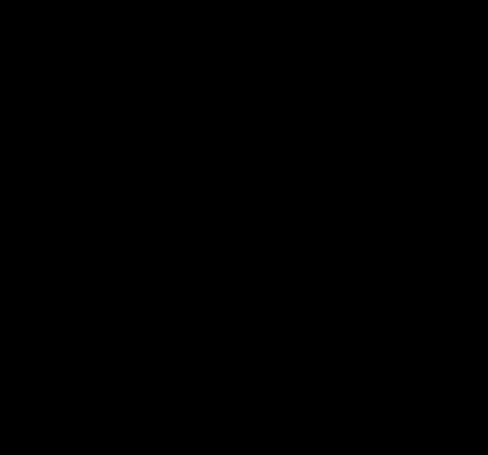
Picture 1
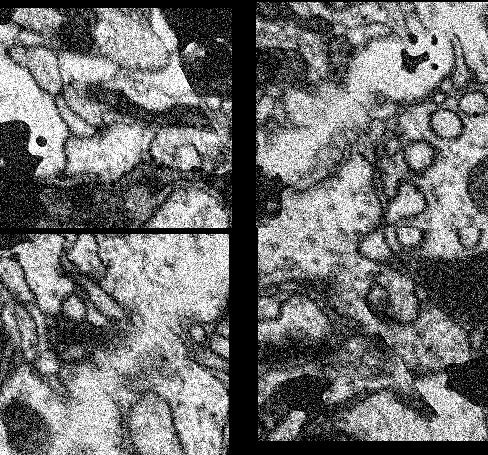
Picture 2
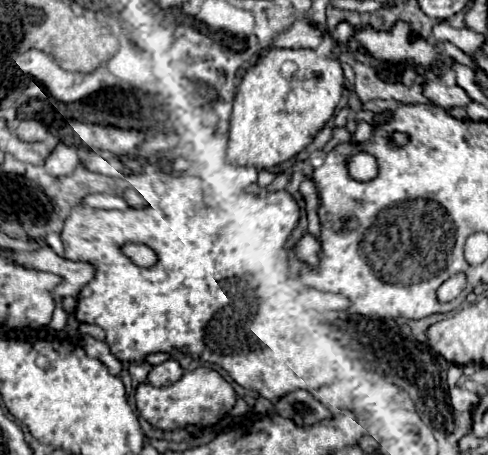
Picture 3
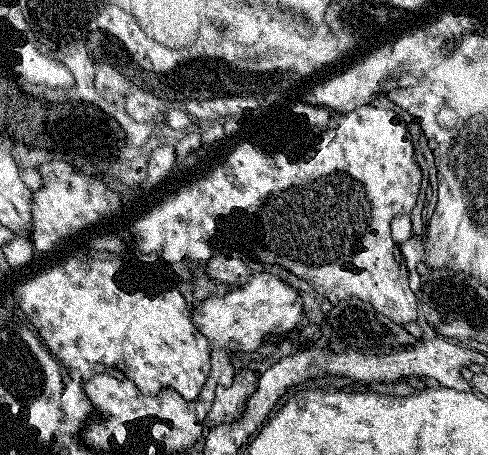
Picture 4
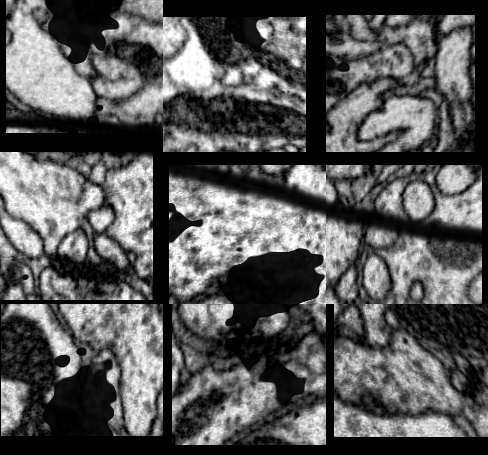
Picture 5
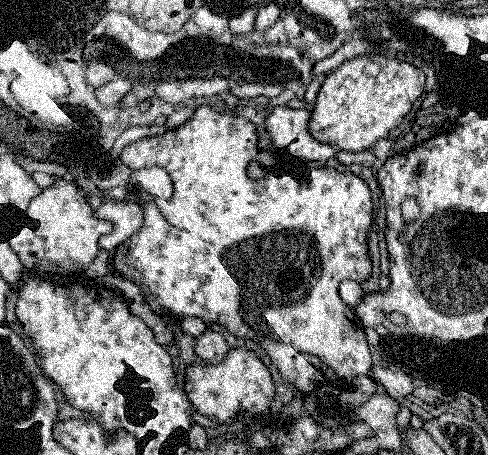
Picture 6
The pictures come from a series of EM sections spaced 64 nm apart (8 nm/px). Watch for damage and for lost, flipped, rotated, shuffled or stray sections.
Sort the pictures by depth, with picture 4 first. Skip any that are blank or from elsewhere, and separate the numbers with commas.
4, 6, 3, 5, 2

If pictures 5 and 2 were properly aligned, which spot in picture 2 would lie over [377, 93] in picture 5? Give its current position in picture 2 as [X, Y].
[365, 36]

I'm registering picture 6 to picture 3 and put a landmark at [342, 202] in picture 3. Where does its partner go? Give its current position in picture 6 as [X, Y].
[399, 207]

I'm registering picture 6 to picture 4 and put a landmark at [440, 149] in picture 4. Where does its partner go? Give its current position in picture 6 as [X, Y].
[397, 244]

